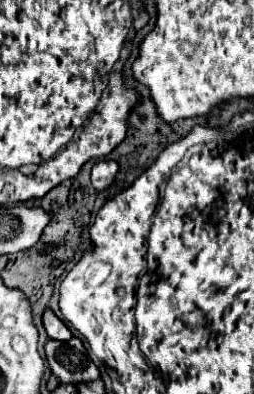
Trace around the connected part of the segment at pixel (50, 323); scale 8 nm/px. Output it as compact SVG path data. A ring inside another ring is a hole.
M47 308L47 310L43 312L43 324L45 324L45 328L47 328L49 338L53 338L53 340L65 340L65 342L67 342L69 338L73 338L73 334L71 334L71 330L67 328L67 324L65 324L63 320L59 320L51 308Z

